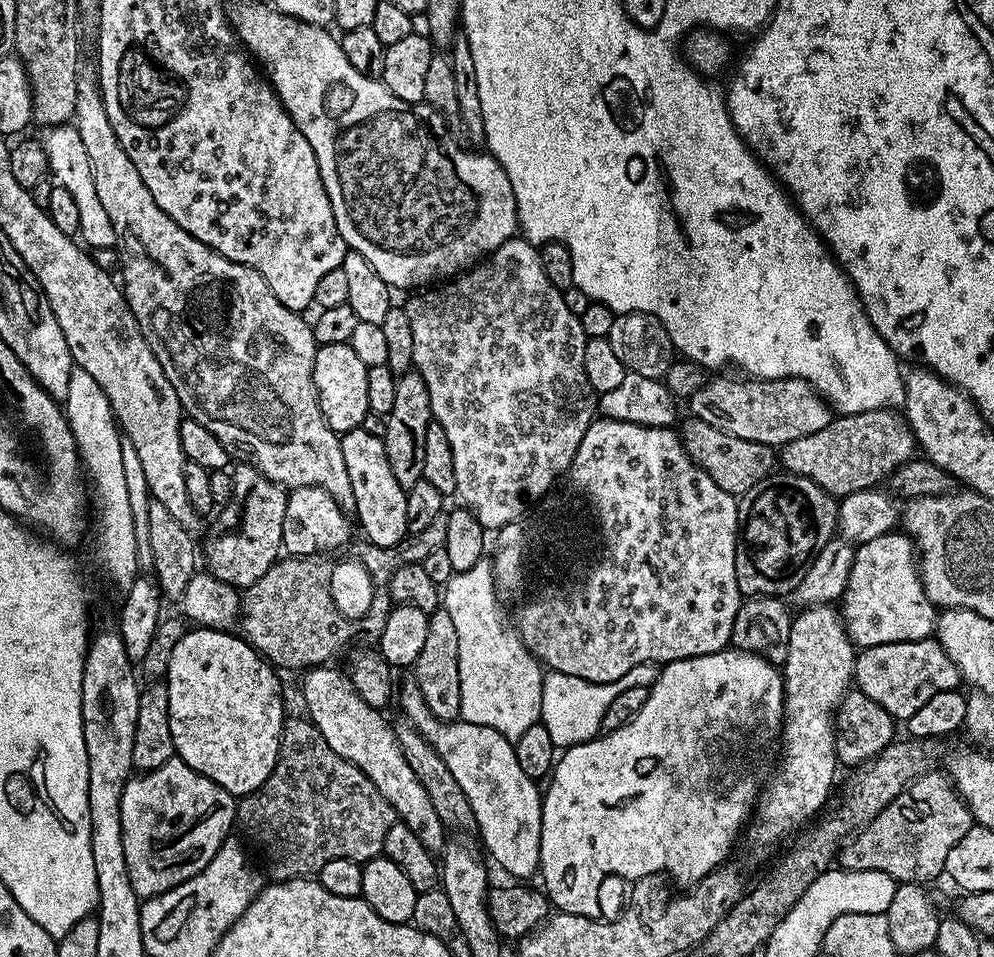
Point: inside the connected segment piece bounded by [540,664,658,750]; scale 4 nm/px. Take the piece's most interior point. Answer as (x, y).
(572, 708)

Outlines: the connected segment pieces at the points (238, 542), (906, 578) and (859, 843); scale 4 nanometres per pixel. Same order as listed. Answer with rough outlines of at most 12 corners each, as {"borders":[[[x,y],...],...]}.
{"borders":[[[252,464],[202,544],[214,578],[243,590],[281,559],[288,492]],[[900,530],[856,548],[843,604],[860,650],[927,640],[938,609]],[[943,771],[919,776],[838,864],[927,885],[974,826]]]}

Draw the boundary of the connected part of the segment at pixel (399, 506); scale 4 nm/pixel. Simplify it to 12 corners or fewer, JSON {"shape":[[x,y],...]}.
{"shape":[[361,426],[340,436],[372,544],[392,548],[407,526],[407,491],[383,439]]}

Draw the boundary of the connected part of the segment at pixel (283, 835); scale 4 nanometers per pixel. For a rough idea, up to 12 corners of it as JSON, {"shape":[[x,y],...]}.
{"shape":[[311,722],[236,824],[273,881],[381,855],[398,823]]}

